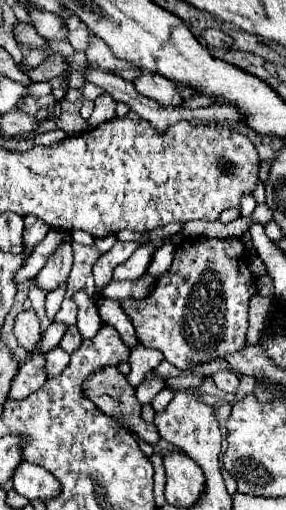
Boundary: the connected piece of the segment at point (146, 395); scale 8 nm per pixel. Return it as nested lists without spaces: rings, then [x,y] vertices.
[[[155,375],[153,379],[145,379],[139,387],[137,387],[137,399],[141,403],[149,403],[161,389],[165,387],[165,381],[161,375]]]

